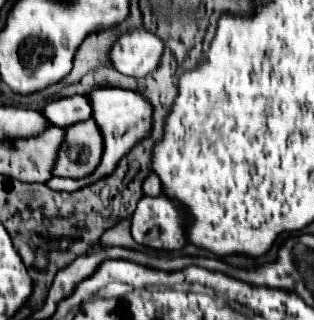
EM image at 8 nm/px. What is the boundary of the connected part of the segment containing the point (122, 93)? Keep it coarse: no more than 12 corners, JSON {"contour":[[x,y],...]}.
{"contour":[[117,86],[89,94],[105,152],[85,178],[53,176],[75,192],[109,176],[151,130],[151,102]]}

